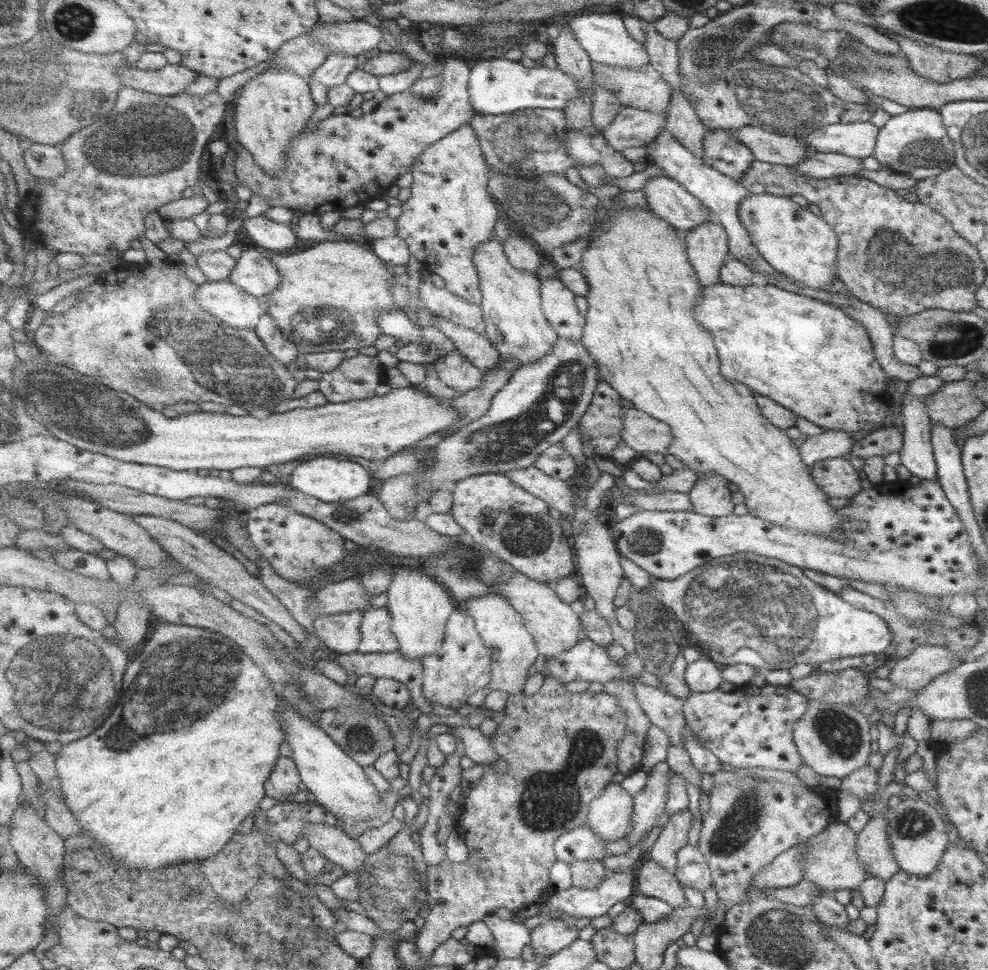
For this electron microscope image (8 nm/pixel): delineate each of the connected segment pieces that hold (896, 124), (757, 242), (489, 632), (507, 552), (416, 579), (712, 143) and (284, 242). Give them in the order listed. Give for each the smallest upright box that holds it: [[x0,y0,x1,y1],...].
[[873,109,955,181],[740,193,839,290],[467,594,542,695],[453,473,576,585],[383,565,457,661],[703,129,755,182],[244,215,298,252]]

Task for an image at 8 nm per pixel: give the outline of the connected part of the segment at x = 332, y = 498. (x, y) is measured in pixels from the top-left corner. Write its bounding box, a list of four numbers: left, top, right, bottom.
[290,456,374,503]

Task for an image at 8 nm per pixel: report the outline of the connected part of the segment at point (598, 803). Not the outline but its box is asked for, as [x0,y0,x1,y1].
[589,783,635,841]

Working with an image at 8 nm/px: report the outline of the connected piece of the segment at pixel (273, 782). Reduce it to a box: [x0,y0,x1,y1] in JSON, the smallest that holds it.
[267,757,303,798]

